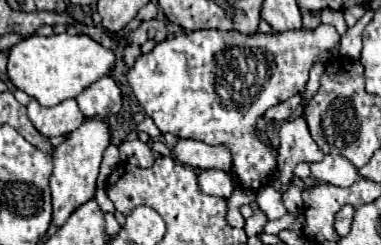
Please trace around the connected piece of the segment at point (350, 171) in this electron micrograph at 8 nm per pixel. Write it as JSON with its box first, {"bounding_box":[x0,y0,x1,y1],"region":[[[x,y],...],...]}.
{"bounding_box":[310,155,362,187],"region":[[[326,155],[324,161],[312,163],[310,169],[312,169],[312,177],[336,187],[350,187],[354,181],[362,177],[358,169],[340,155]]]}

